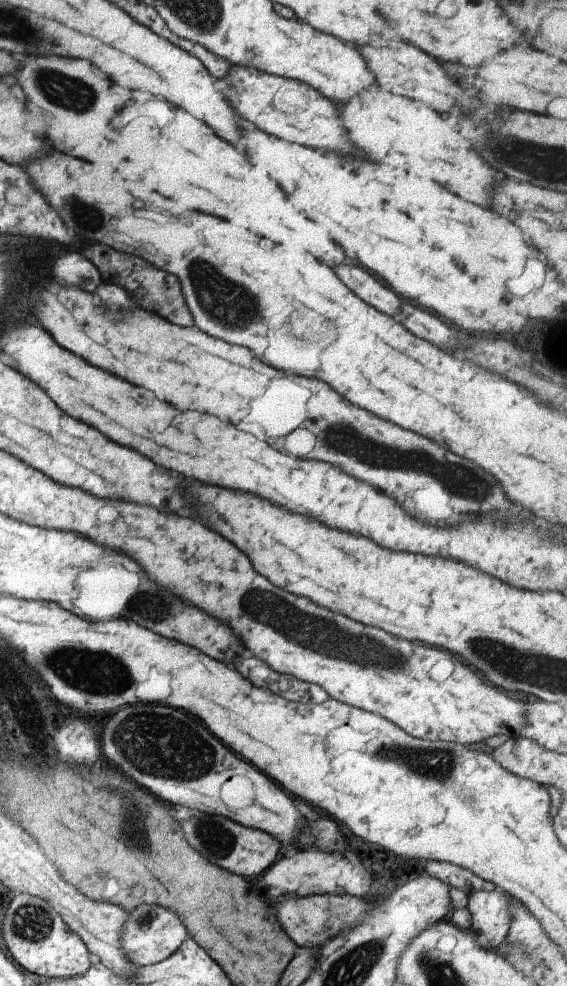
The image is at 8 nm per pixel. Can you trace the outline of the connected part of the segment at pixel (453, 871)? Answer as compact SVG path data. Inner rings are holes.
M428 861L426 873L446 881L449 885L458 890L462 890L462 892L465 892L468 896L473 892L481 890L500 890L494 883L476 876L472 871L444 861Z

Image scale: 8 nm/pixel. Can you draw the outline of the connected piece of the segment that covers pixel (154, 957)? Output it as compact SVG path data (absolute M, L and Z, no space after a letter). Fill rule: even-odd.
M139 902L128 911L126 920L123 922L120 942L126 959L136 967L143 967L162 962L172 956L188 936L186 925L175 912L170 912L170 909L162 908L160 905Z

